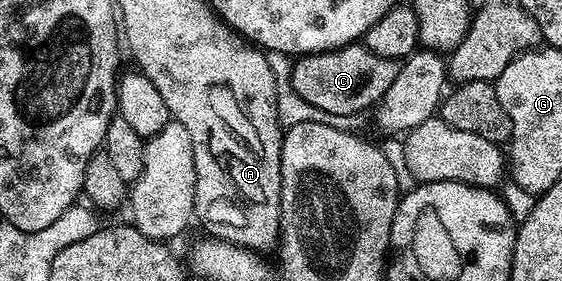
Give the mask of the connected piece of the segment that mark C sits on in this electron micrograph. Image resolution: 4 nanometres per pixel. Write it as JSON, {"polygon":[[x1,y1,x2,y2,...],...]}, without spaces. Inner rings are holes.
{"polygon":[[363,43,344,45,342,49,326,49,324,53,306,53,298,56,293,65,293,89,300,100,311,107,319,107,319,111,327,111,338,119,345,119,352,113,361,113,373,104,380,102,387,95,391,83,395,83,395,75,399,75,401,65,392,57,375,55]]}

